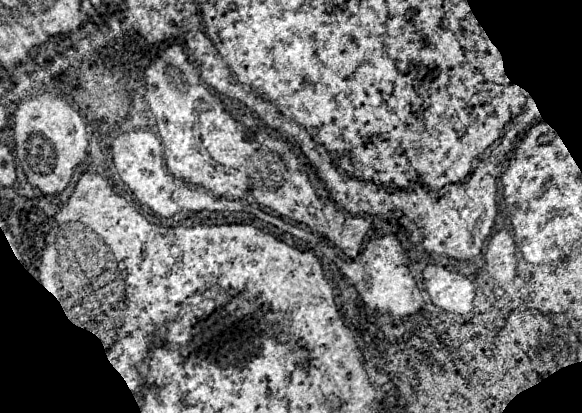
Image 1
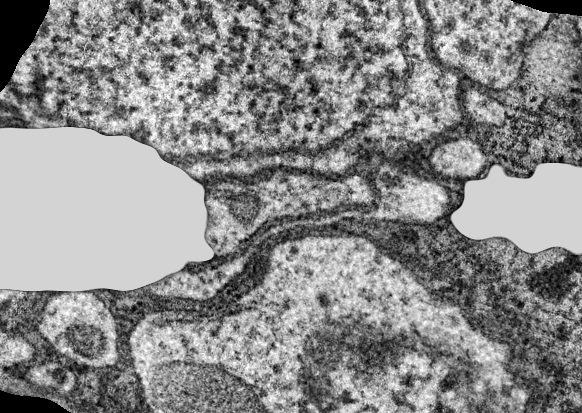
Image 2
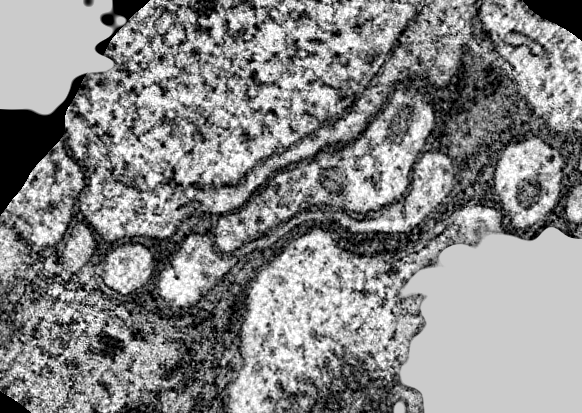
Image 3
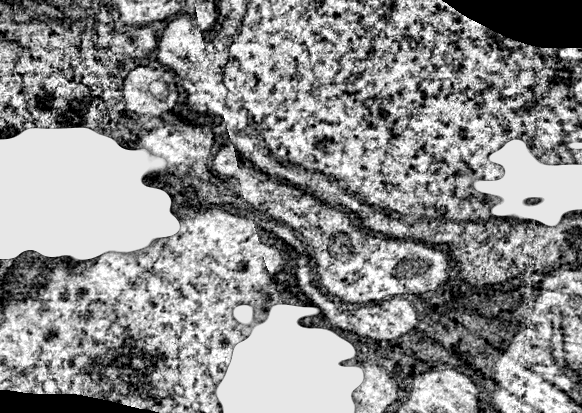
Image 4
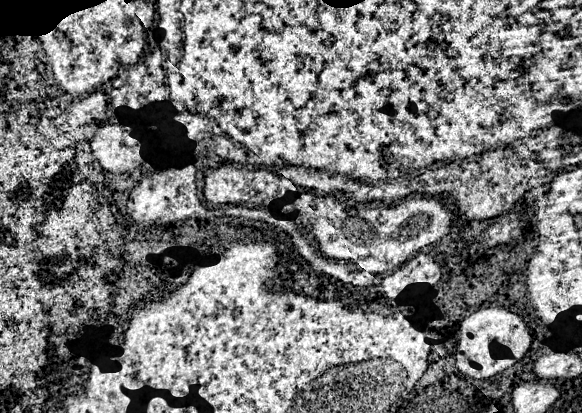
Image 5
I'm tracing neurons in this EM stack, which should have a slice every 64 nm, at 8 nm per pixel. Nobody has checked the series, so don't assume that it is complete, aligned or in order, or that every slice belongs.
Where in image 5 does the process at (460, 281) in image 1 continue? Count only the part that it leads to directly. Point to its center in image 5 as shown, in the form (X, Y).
(114, 156)

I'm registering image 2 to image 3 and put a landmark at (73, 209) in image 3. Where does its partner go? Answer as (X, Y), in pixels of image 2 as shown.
(465, 77)

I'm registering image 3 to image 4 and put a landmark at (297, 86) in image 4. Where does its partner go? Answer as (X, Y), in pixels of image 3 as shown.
(181, 131)

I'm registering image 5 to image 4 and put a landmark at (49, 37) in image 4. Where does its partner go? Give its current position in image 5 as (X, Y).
(7, 129)

